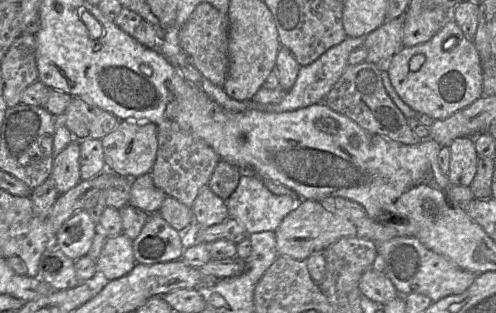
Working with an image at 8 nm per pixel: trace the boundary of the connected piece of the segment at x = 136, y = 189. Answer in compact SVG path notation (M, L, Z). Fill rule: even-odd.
M150 172L131 179L129 203L148 214L158 213L167 195L153 183Z

